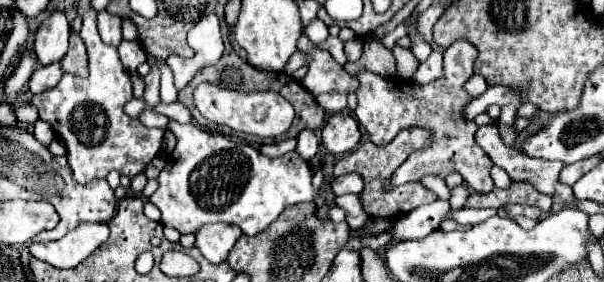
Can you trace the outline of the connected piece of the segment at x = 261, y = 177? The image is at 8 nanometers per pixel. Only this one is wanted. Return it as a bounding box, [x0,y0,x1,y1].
[150,120,318,236]

